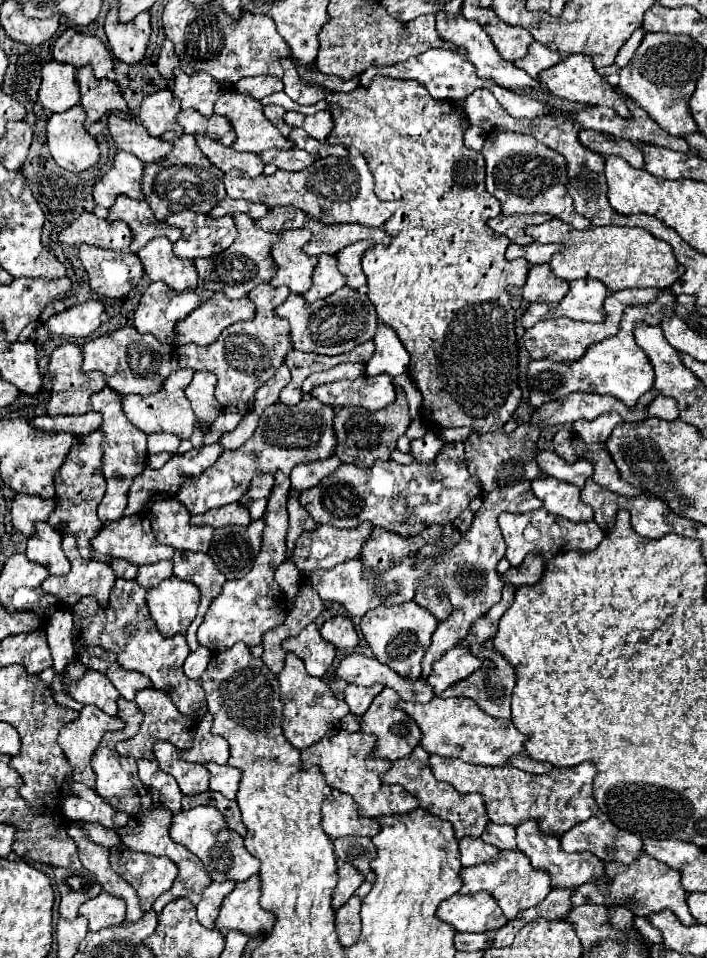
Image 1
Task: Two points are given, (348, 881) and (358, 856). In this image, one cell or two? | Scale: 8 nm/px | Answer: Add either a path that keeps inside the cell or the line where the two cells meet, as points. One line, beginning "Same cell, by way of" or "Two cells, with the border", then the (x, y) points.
Two cells, with the border (338, 859), (349, 861), (366, 878), (366, 881)

